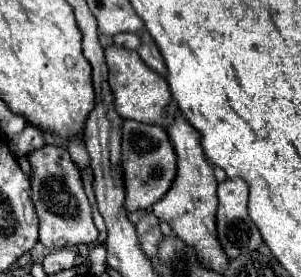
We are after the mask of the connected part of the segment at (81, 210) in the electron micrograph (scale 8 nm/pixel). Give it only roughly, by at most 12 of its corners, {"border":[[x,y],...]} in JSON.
{"border":[[61,146],[29,154],[39,242],[99,236],[79,168]]}

